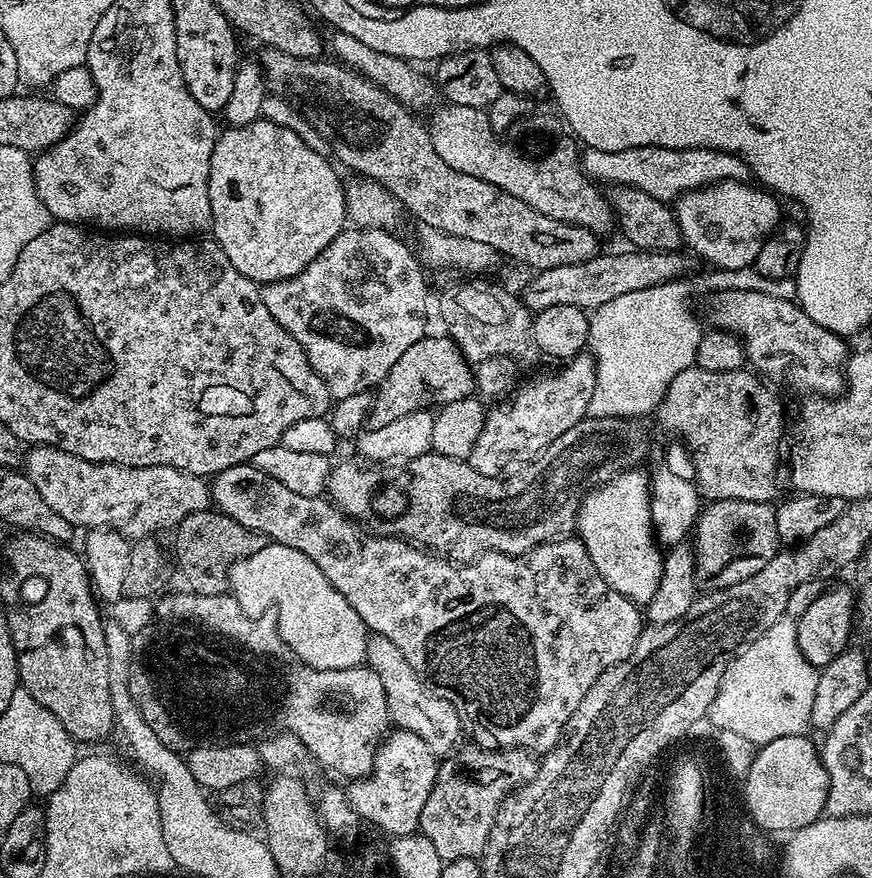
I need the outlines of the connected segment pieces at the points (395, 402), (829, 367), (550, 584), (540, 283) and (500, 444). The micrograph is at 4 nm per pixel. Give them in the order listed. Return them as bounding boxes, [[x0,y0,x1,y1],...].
[[366,334,475,429],[708,290,850,396],[210,464,642,754],[522,250,698,314],[467,351,596,476]]

